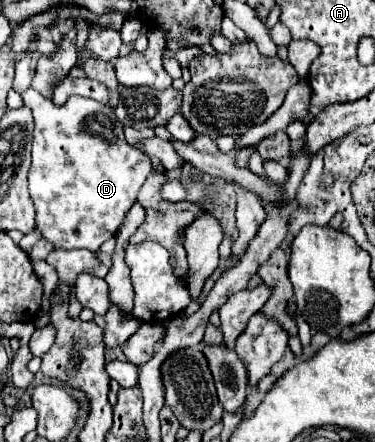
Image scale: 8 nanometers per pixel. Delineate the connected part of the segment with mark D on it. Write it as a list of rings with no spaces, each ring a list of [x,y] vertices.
[[[32,87],[21,97],[35,118],[29,196],[37,212],[37,230],[55,248],[87,248],[97,252],[105,240],[115,236],[119,224],[123,224],[123,216],[127,216],[131,204],[135,204],[137,192],[151,172],[151,160],[125,142],[123,124],[107,104],[83,96],[71,96],[63,106],[57,106]]]

